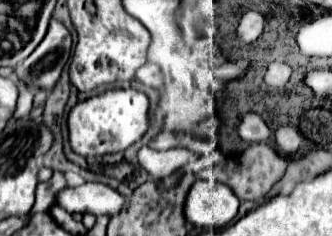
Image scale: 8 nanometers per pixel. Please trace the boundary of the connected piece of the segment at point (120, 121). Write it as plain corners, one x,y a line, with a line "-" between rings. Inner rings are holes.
108,89
78,101
68,113
68,139
74,153
84,157
124,151
148,129
148,97
136,89

